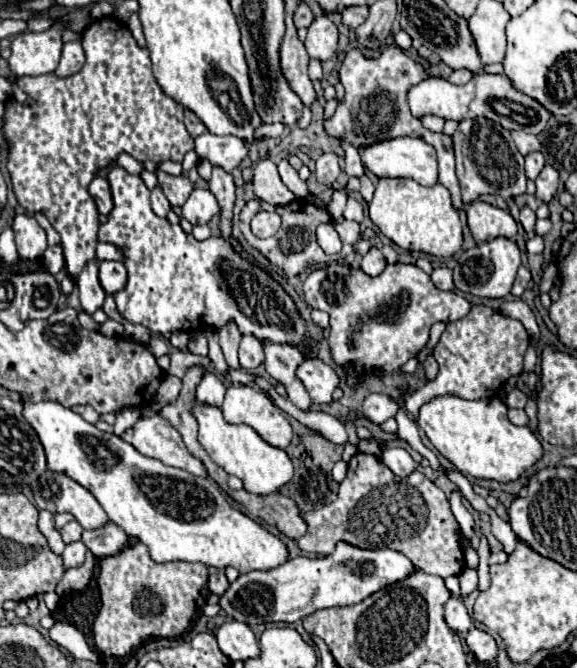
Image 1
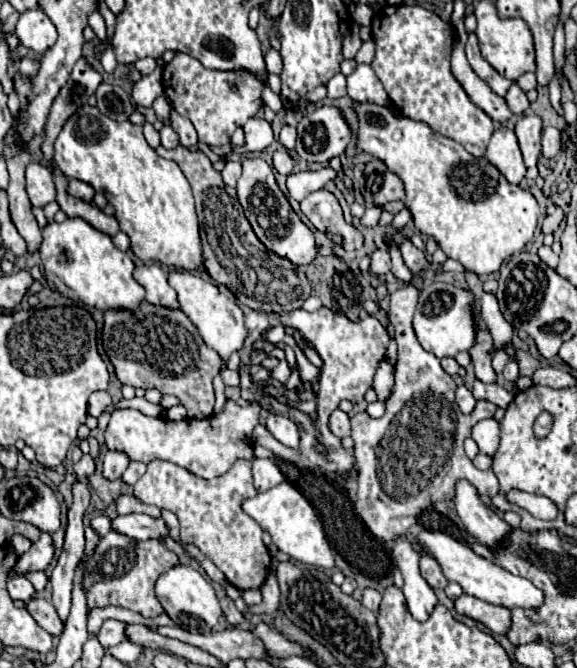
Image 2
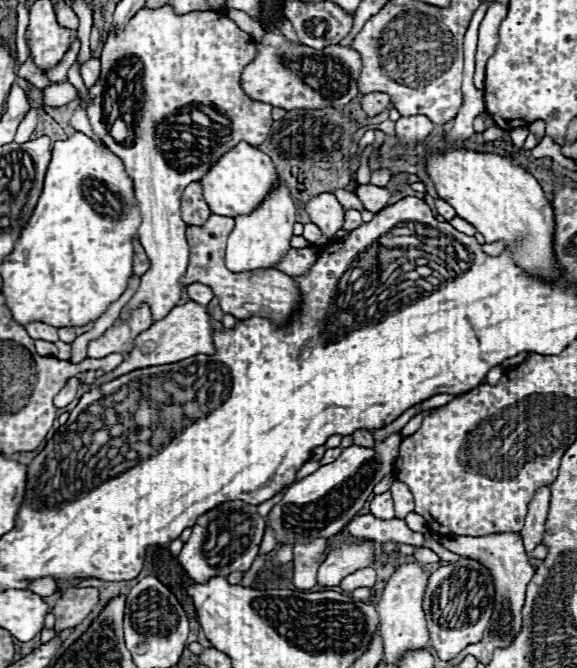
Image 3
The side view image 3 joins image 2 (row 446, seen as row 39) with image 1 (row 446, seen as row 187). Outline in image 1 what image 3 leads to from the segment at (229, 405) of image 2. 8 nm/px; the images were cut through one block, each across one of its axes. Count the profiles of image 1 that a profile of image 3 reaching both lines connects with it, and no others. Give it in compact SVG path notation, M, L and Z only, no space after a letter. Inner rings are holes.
M160 414L142 416L120 438L132 444L140 454L148 458L156 458L166 466L174 466L202 478L208 476L202 460L190 454L180 432Z

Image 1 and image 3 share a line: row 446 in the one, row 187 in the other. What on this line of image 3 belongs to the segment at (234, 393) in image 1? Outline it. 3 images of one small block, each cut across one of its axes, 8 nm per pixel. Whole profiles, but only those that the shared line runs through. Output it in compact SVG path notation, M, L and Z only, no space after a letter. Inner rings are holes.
M280 180L280 184L252 214L236 218L236 226L228 236L226 268L232 272L254 272L254 270L274 268L284 258L284 252L292 248L290 240L294 236L294 224L296 224L294 214L296 214L296 208L292 204L288 188Z

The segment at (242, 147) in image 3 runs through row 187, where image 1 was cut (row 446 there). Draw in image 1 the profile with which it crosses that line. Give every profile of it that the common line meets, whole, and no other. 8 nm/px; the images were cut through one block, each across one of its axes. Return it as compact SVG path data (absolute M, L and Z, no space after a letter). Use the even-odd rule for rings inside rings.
M192 404L192 416L198 422L198 442L202 448L222 466L228 474L238 476L244 482L244 488L252 494L270 494L278 492L286 482L292 480L292 462L282 448L270 446L264 438L256 434L248 424L228 424L222 418L222 410L210 404Z

